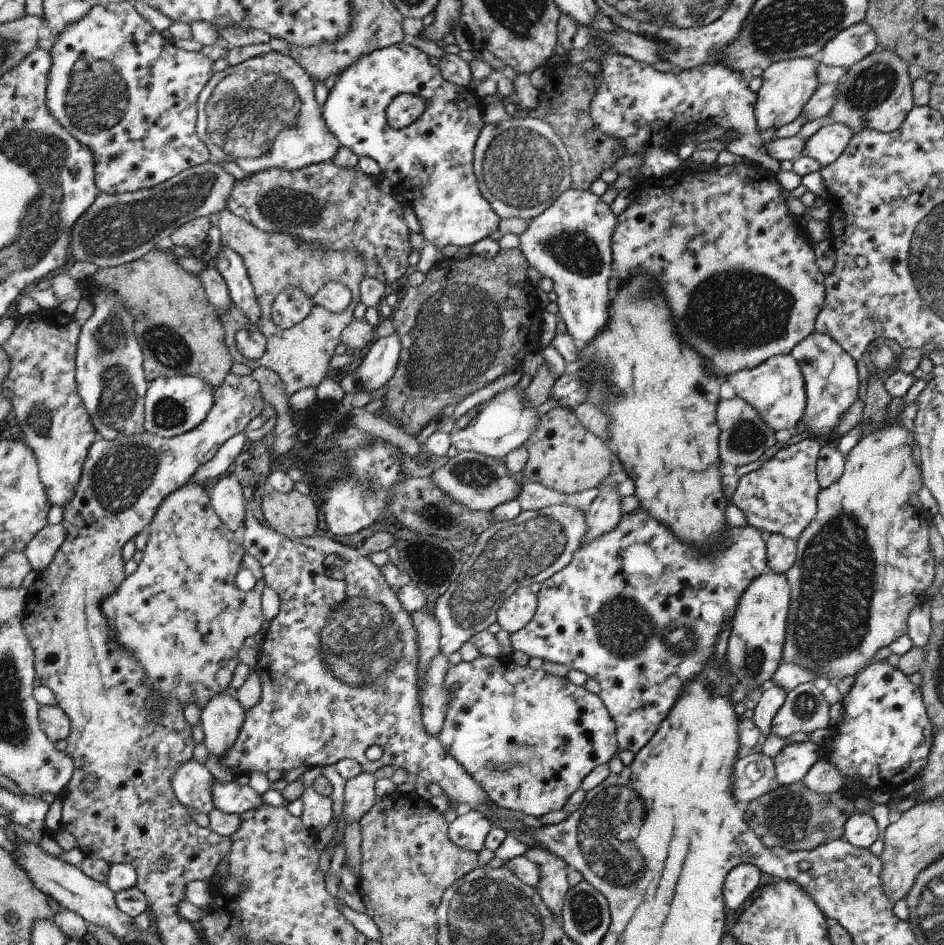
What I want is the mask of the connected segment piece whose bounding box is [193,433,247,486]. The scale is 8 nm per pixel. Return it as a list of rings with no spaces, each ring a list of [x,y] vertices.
[[[239,433],[233,439],[229,439],[225,445],[220,448],[217,455],[214,456],[208,464],[202,467],[194,476],[194,481],[200,486],[212,485],[212,482],[221,475],[231,473],[235,461],[247,446],[247,439],[244,433]]]

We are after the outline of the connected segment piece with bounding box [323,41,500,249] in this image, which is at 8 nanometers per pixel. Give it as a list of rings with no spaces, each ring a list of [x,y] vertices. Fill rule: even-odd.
[[[410,41],[394,44],[362,56],[340,76],[329,90],[324,102],[325,122],[341,146],[350,148],[356,156],[369,157],[380,166],[386,185],[409,207],[410,214],[426,242],[443,249],[447,245],[470,246],[480,242],[499,228],[500,217],[482,196],[474,174],[473,155],[484,122],[485,99],[478,98],[470,88],[457,86],[442,77],[441,69],[430,64],[429,54],[414,47]],[[402,93],[428,100],[426,112],[410,127],[394,129],[388,122],[389,105]]]

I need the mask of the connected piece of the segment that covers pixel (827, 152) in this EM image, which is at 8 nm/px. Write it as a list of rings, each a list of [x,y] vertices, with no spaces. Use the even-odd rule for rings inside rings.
[[[831,122],[808,138],[801,154],[814,158],[825,167],[844,152],[854,133],[847,124]]]

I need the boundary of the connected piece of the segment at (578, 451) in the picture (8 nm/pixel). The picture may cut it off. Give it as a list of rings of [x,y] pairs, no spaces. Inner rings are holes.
[[[557,407],[539,418],[537,429],[523,444],[529,457],[523,468],[524,482],[538,482],[562,494],[598,488],[611,474],[614,450],[610,443],[590,432],[573,409]]]

